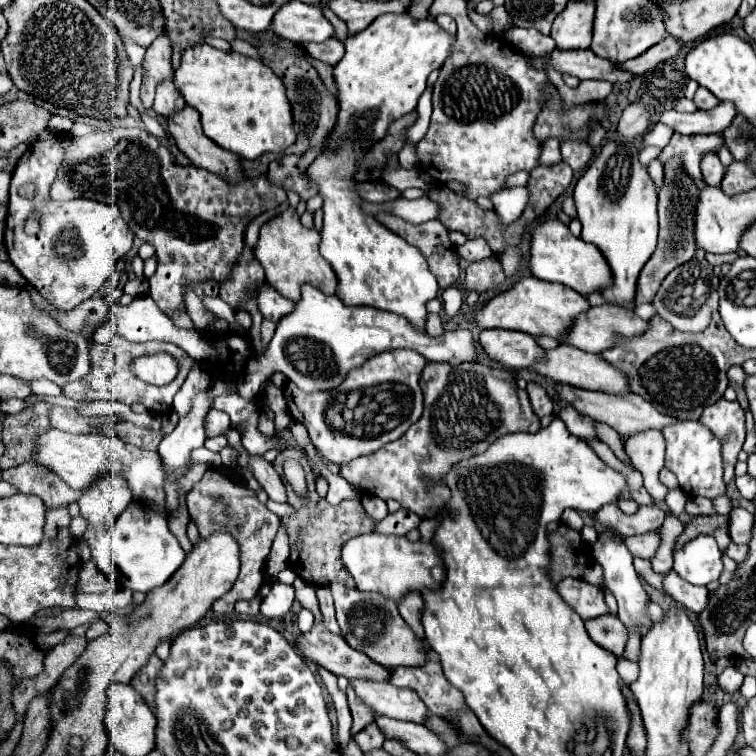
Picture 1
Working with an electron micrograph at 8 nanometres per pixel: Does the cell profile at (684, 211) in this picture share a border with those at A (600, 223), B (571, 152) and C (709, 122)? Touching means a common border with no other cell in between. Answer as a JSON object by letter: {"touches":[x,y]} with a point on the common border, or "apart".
{"A":{"touches":[652,252]},"B":"apart","C":"apart"}

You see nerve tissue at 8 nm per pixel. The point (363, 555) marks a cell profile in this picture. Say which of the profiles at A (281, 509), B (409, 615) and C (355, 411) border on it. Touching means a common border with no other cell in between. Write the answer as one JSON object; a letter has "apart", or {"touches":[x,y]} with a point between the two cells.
{"A":"apart","B":{"touches":[408,593]},"C":"apart"}

